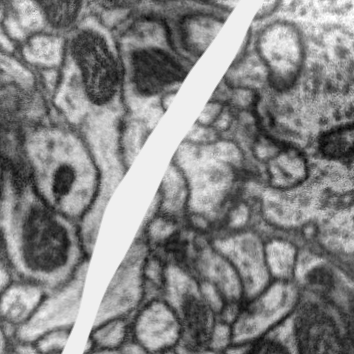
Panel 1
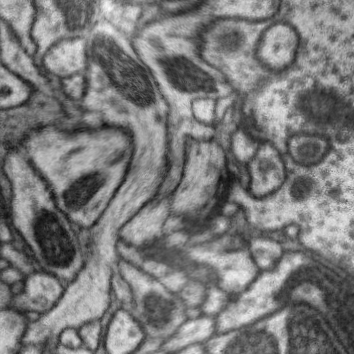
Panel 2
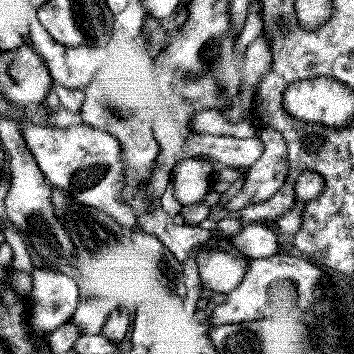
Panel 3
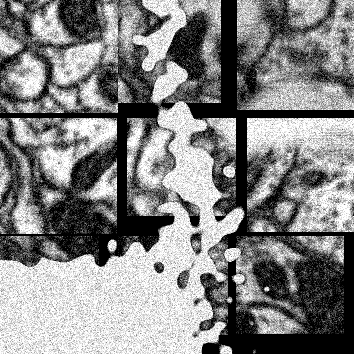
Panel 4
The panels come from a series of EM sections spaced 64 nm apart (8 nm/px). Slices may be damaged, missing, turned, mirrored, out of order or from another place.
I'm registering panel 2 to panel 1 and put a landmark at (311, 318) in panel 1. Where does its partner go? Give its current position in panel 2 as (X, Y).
(298, 310)

